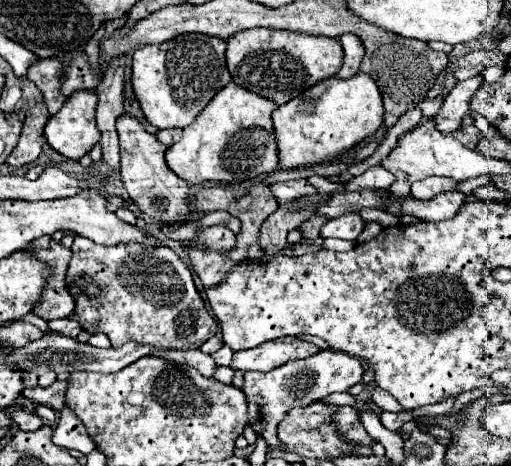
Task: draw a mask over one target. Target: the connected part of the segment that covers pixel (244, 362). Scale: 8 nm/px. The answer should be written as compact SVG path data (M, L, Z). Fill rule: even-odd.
M282 337L282 339L272 339L268 343L262 343L254 349L236 351L230 367L240 371L270 371L288 361L312 357L316 355L316 351L320 349L314 343L296 337Z

